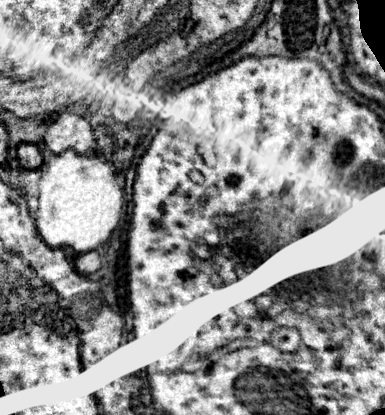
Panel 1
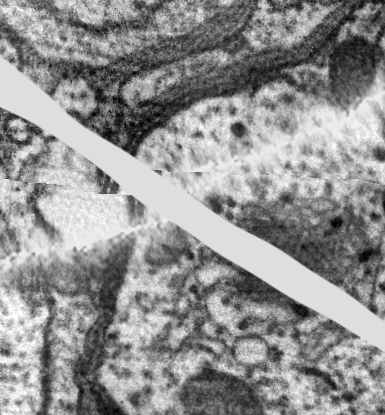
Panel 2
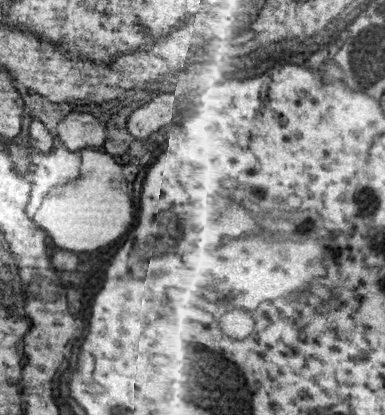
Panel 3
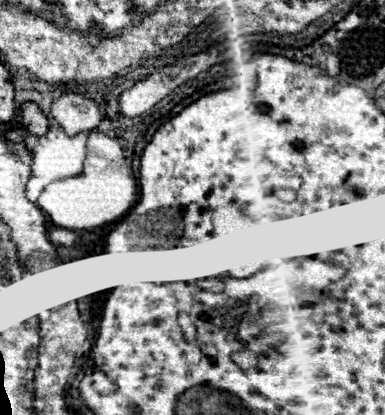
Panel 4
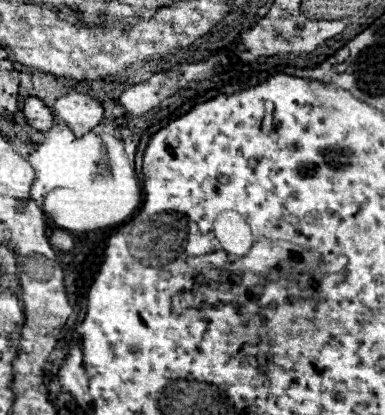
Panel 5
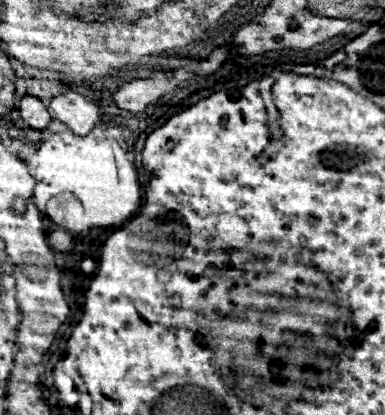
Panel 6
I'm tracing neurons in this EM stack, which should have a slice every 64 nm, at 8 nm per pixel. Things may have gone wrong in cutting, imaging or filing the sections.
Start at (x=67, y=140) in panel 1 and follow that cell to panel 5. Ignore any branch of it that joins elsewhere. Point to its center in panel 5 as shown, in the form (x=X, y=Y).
(x=82, y=113)

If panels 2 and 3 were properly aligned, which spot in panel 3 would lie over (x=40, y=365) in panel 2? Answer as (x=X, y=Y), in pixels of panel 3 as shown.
(x=21, y=377)

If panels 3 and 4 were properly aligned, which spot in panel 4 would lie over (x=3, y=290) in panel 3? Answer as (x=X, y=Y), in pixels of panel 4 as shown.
(x=4, y=267)

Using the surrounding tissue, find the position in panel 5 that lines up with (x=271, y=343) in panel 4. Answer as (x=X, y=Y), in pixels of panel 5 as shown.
(x=259, y=329)

